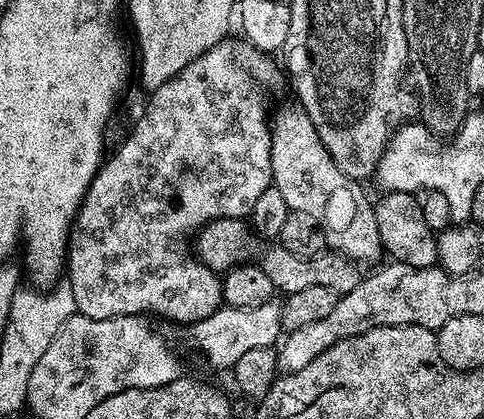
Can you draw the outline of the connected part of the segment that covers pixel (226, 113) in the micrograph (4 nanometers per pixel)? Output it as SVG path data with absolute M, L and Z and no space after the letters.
M222 40L195 58L178 76L152 89L145 113L121 149L114 156L112 153L95 174L69 230L67 279L74 290L77 311L85 308L80 315L89 312L87 318L102 320L162 312L189 326L222 307L222 277L200 260L188 260L177 244L183 243L185 236L192 237L210 220L248 217L263 190L271 187L271 116L265 113L261 84L273 84L283 76L278 61L273 61L276 59L248 42L231 40Z

